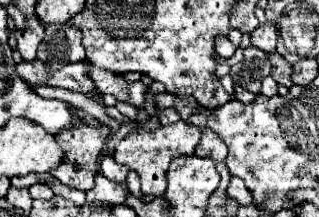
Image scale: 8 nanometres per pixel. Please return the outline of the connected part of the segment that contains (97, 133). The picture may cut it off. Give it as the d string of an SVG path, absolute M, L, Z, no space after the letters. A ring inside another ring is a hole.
M73 123L69 131L59 131L55 135L57 143L65 151L65 159L57 169L49 171L63 185L89 191L93 187L93 177L97 175L97 157L107 149L107 137L111 127L89 127L87 123Z

